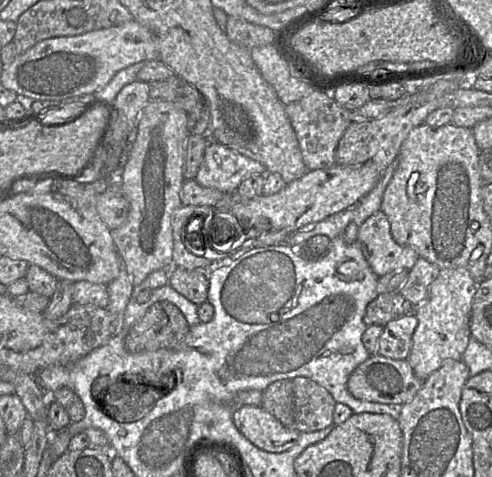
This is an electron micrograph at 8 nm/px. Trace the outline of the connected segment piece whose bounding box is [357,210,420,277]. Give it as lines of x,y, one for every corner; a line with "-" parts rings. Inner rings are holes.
381,210
372,214
360,225
357,241
363,255
372,270
379,277
396,269
410,270
420,257
415,250
408,246
399,245
391,235
390,222

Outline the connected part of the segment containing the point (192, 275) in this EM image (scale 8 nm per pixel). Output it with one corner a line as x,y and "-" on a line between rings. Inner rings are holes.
177,268
169,276
168,284
196,305
207,301
209,273
201,270

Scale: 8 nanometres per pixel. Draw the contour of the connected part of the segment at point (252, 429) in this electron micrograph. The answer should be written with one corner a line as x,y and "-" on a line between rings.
243,405
232,414
237,429
256,447
279,453
294,446
300,432
284,426
261,406

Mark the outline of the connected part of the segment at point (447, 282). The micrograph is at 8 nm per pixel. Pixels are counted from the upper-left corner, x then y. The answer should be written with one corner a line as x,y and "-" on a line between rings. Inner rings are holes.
466,268
440,269
437,278
428,287
427,298
415,308
418,324
412,334
407,361
421,381
425,381
447,361
462,360
471,338
470,315
476,286

